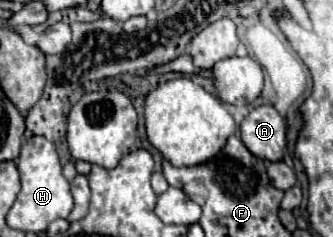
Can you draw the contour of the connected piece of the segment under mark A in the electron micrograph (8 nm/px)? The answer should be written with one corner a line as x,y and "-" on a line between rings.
271,104
253,108
239,124
239,136
243,144
263,160
283,160
287,144
287,124

